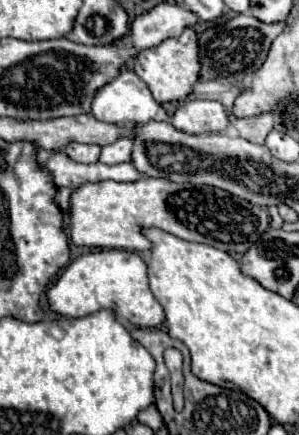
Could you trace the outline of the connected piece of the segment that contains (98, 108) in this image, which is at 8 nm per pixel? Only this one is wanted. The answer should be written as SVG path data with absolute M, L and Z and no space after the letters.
M125 68L113 82L109 82L107 86L103 86L97 92L97 96L93 98L91 112L97 120L109 122L109 124L119 124L119 126L121 124L143 124L143 122L151 122L151 120L169 122L169 114L163 110L163 106L159 102L153 100L145 82L129 68Z

